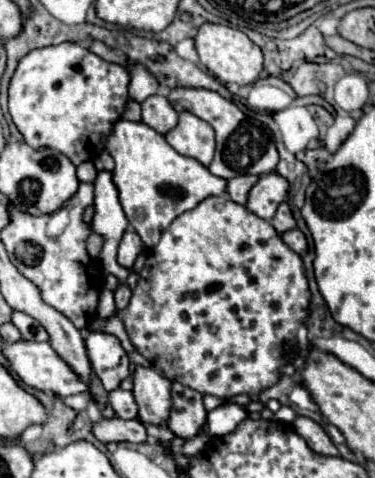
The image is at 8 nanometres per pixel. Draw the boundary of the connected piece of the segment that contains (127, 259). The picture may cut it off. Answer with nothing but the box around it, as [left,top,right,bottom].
[119,230,143,268]

